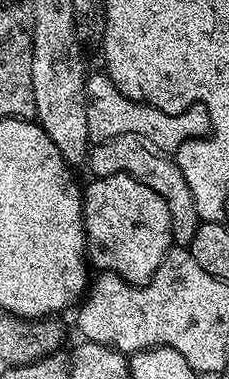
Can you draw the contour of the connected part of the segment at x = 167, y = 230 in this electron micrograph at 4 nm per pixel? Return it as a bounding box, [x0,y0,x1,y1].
[83,173,173,285]

